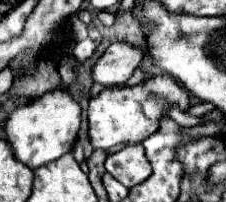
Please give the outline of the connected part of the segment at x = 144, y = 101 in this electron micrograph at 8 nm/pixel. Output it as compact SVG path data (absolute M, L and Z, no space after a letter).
M169 74L151 76L137 86L105 88L89 102L91 144L99 150L107 150L117 144L141 144L145 138L157 132L163 118L169 118L171 106L177 106L181 112L187 112L191 108L191 102L189 92L185 92L185 88L181 88Z

